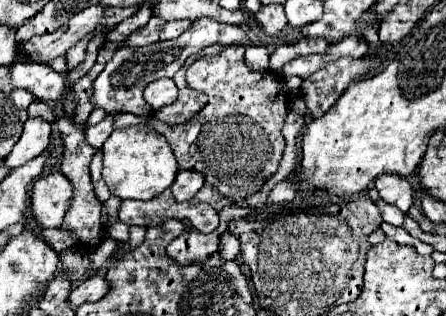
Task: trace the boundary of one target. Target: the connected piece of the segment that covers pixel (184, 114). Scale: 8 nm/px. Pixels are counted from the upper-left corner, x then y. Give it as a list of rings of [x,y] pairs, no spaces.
[[[196,54],[190,56],[190,58],[186,60],[186,64],[174,74],[174,82],[176,82],[176,86],[178,86],[178,90],[180,90],[180,92],[178,92],[178,100],[176,100],[174,104],[170,104],[170,106],[166,106],[166,108],[160,108],[160,110],[156,112],[156,116],[158,116],[162,122],[170,124],[170,126],[188,122],[188,120],[194,116],[194,112],[198,112],[198,108],[202,108],[202,106],[206,104],[206,100],[208,100],[208,96],[206,96],[204,92],[198,92],[198,90],[190,88],[188,82],[186,82],[186,78],[184,78],[188,66],[190,66],[196,58],[198,58]]]

